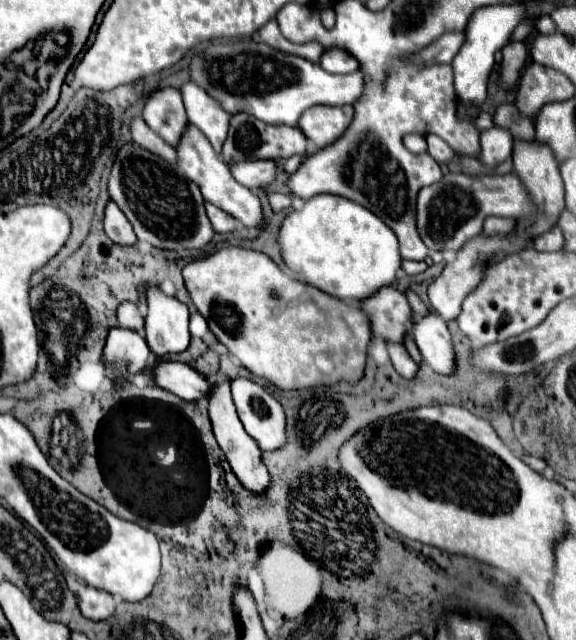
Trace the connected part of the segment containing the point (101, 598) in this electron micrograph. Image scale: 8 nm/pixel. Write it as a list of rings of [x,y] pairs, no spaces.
[[[68,577],[68,589],[78,597],[78,607],[84,617],[100,621],[100,619],[108,619],[114,613],[116,601],[110,593],[76,583],[72,581],[72,577]]]

